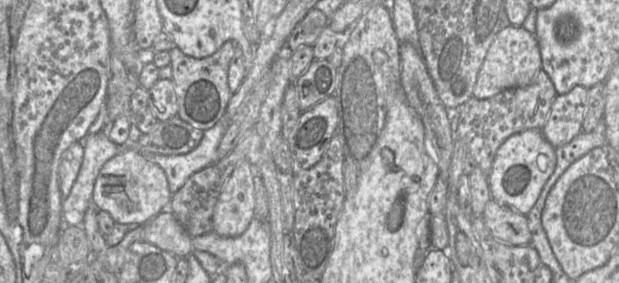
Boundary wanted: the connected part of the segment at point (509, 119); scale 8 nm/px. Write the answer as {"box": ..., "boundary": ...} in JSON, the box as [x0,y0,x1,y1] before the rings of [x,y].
{"box":[455,68,557,174],"boundary":[[[541,68],[527,86],[508,88],[486,99],[471,97],[459,106],[461,109],[455,131],[456,139],[466,143],[477,166],[489,174],[497,149],[509,136],[530,128],[543,128],[556,95],[557,91],[551,78]]]}

